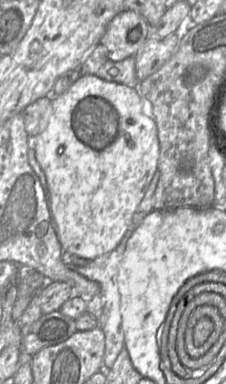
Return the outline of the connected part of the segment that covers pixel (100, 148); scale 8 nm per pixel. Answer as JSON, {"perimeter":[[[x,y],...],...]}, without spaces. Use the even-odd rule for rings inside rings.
{"perimeter":[[[82,75],[65,93],[52,99],[52,108],[47,128],[31,139],[47,179],[53,224],[64,252],[93,260],[119,245],[158,169],[156,122],[144,114],[137,87],[107,82],[96,75]]]}

